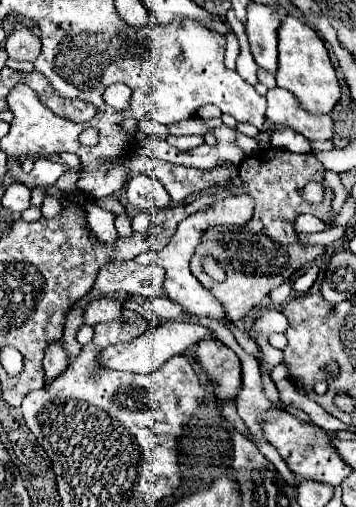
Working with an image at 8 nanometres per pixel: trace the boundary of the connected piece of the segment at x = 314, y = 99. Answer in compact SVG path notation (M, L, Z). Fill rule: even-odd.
M286 16L278 28L278 70L276 84L296 96L300 106L310 114L330 114L340 102L340 82L322 38L300 18Z

